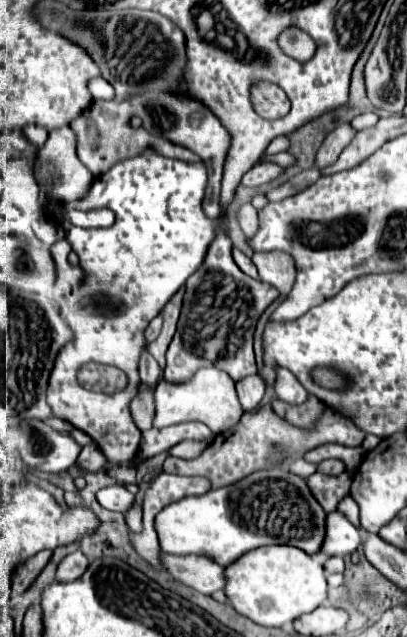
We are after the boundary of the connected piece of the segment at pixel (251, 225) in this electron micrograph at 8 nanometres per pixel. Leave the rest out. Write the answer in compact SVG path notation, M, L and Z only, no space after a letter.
M250 203L244 204L238 212L238 221L246 237L252 237L257 231L257 215L257 210Z

